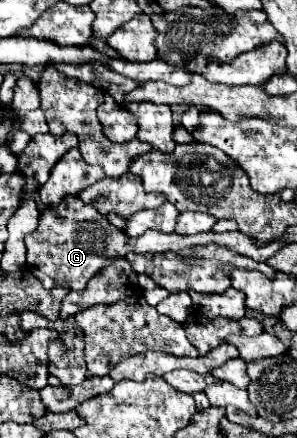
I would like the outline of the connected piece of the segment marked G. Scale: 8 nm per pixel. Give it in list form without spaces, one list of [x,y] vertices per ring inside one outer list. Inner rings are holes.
[[[64,198],[56,206],[46,206],[40,212],[38,228],[24,238],[28,258],[26,266],[28,270],[44,284],[44,288],[70,288],[70,290],[84,290],[86,282],[92,278],[92,274],[98,274],[104,266],[112,264],[118,258],[124,258],[130,250],[134,252],[178,252],[188,246],[198,244],[220,244],[228,246],[230,250],[238,254],[246,254],[250,258],[256,258],[258,262],[266,262],[272,258],[272,254],[278,252],[280,242],[272,242],[270,246],[256,246],[252,238],[240,234],[240,232],[226,232],[226,234],[214,234],[204,232],[196,236],[180,236],[180,234],[162,234],[162,232],[148,232],[140,238],[128,238],[120,228],[106,222],[106,216],[102,216],[96,208],[84,204],[80,198]],[[146,242],[146,248],[142,246]],[[142,246],[142,248],[140,248]]]

